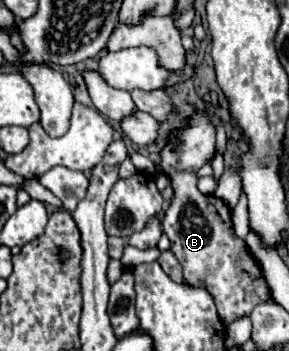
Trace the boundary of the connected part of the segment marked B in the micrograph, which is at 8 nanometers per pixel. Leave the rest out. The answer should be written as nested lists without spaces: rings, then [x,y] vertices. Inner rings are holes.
[[[172,170],[170,172],[170,182],[174,186],[174,198],[172,198],[172,204],[170,208],[164,212],[164,218],[162,218],[162,230],[164,234],[170,238],[172,242],[172,252],[174,256],[178,258],[178,262],[182,264],[184,268],[184,280],[192,286],[204,286],[214,298],[216,298],[216,308],[218,308],[218,314],[222,318],[224,324],[228,322],[234,322],[236,318],[244,316],[244,314],[250,314],[252,308],[266,300],[268,298],[268,284],[262,276],[262,270],[260,266],[256,264],[256,260],[250,256],[248,252],[248,246],[244,240],[236,238],[232,234],[232,218],[230,218],[230,208],[220,202],[220,198],[216,196],[204,196],[198,192],[196,188],[196,174],[194,172],[188,172],[188,170]]]

